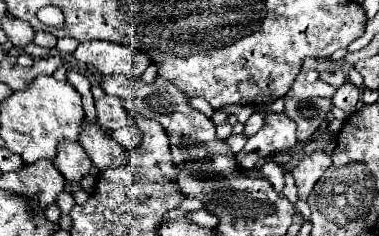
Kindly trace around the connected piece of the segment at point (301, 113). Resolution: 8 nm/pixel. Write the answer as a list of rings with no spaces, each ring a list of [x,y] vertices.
[[[286,97],[284,99],[284,113],[298,125],[298,141],[306,143],[310,141],[320,123],[326,119],[326,113],[332,107],[330,99],[324,97],[312,97],[312,99],[296,99],[296,97]]]

